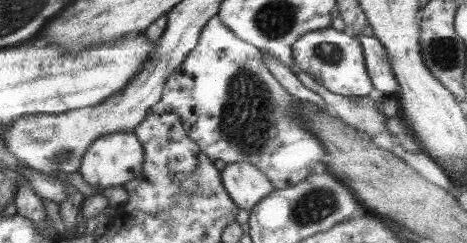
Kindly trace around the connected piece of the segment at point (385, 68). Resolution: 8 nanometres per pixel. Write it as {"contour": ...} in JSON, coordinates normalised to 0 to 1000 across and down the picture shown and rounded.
{"contour":[[[760,148],[777,210],[779,276],[803,370],[842,399],[852,354],[846,337],[822,189],[801,148]]]}

